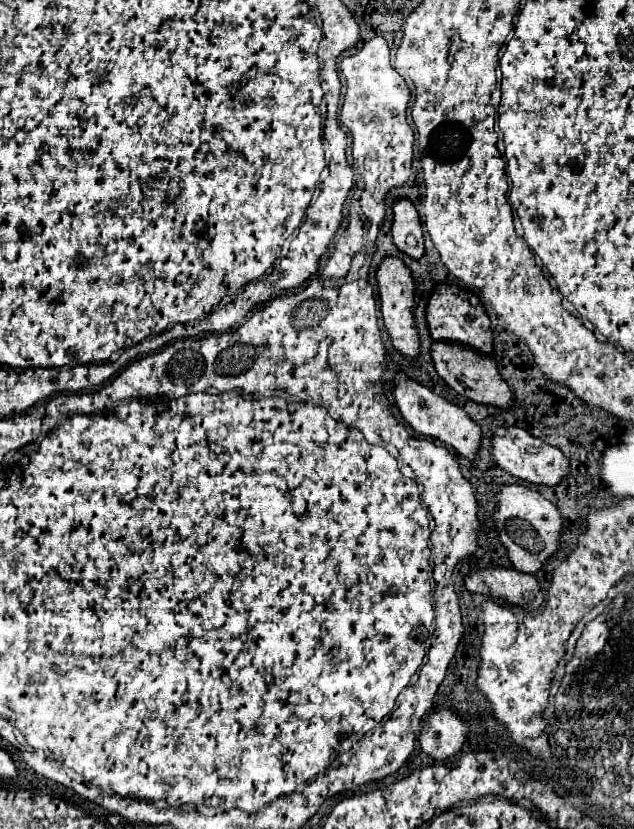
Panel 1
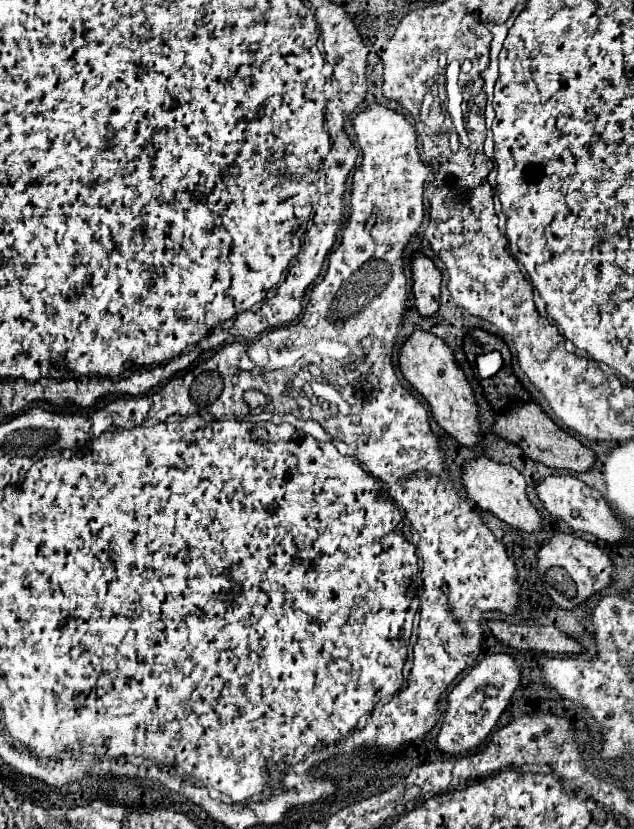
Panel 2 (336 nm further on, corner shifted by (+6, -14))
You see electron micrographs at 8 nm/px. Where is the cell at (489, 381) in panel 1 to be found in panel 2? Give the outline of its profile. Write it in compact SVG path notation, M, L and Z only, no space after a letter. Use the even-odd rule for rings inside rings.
M534 402L514 404L508 410L496 414L494 432L500 438L518 444L528 458L532 458L532 460L536 460L536 462L540 462L548 468L566 468L566 470L572 470L572 472L586 472L596 462L594 450L580 444L574 436L570 436L566 430L562 430L558 424L554 424L548 418L548 414Z

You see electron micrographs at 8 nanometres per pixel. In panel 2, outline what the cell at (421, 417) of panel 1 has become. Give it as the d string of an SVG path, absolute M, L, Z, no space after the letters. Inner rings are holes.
M478 456L476 460L464 464L462 480L464 480L466 494L480 508L492 512L494 516L498 516L506 524L510 524L510 526L514 526L518 530L524 530L524 532L542 532L544 530L544 518L540 516L536 506L528 500L528 496L526 496L526 480L516 468L492 462L486 456Z

